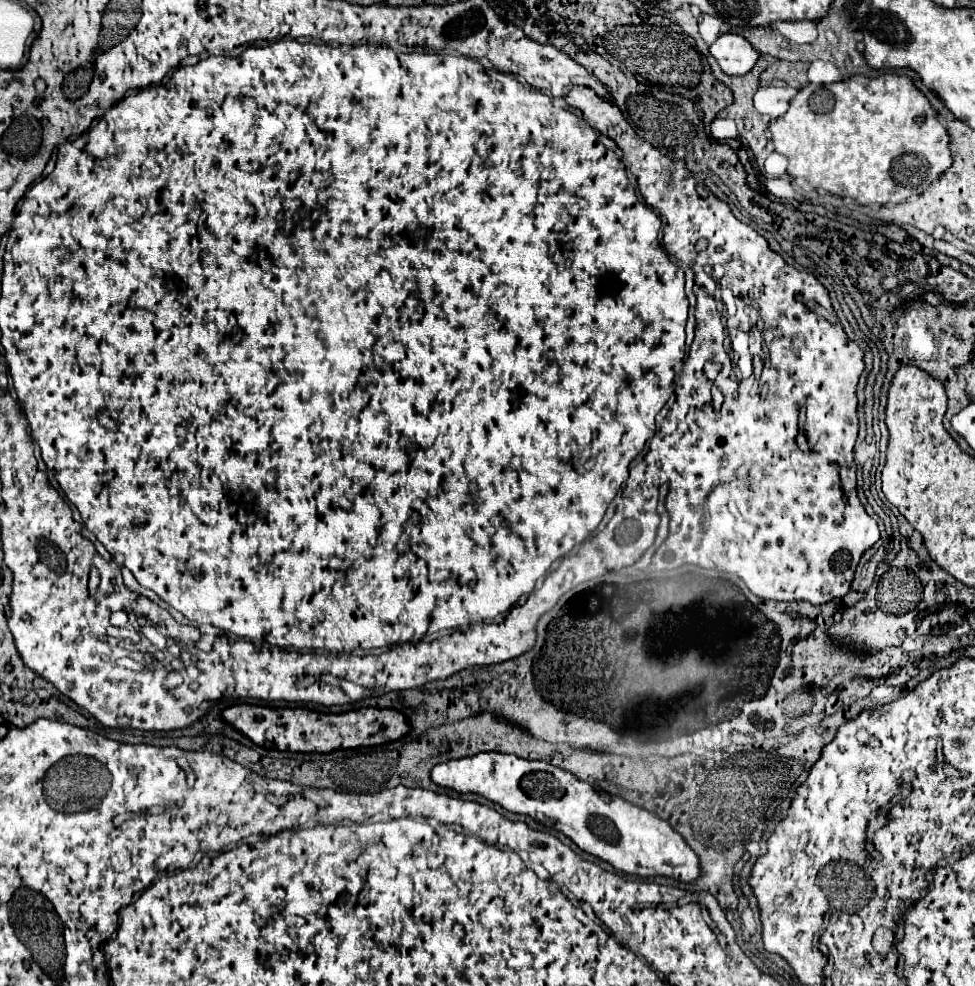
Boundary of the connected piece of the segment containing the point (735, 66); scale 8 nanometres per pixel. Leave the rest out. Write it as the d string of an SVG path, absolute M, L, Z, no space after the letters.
M736 33L720 35L710 45L710 53L716 57L726 75L744 75L758 61L758 51L750 45L748 39Z

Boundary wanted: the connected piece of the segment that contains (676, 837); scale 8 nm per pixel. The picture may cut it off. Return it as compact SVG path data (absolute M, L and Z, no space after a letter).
M494 751L478 753L436 765L432 781L458 793L478 793L510 813L522 813L550 825L570 837L582 851L608 861L618 871L640 877L670 877L684 883L700 879L698 855L668 821L616 795L612 795L612 801L604 801L592 785L546 761L526 761Z

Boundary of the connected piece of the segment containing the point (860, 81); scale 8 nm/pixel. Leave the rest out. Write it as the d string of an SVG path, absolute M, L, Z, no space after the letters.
M886 73L880 75L876 79L868 79L868 77L850 77L846 81L838 81L832 85L812 85L808 83L806 87L802 87L796 97L790 101L788 111L780 117L770 121L770 133L772 133L772 143L774 149L784 155L788 159L788 175L792 177L802 177L806 179L814 189L816 187L824 187L828 193L840 195L840 197L852 197L862 205L886 205L886 203L902 203L912 195L920 195L922 191L928 189L928 185L932 183L932 179L936 179L940 173L944 173L950 165L952 165L952 155L950 155L950 135L948 131L938 123L936 111L932 109L930 101L916 89L914 81L908 75L896 75L896 73Z

